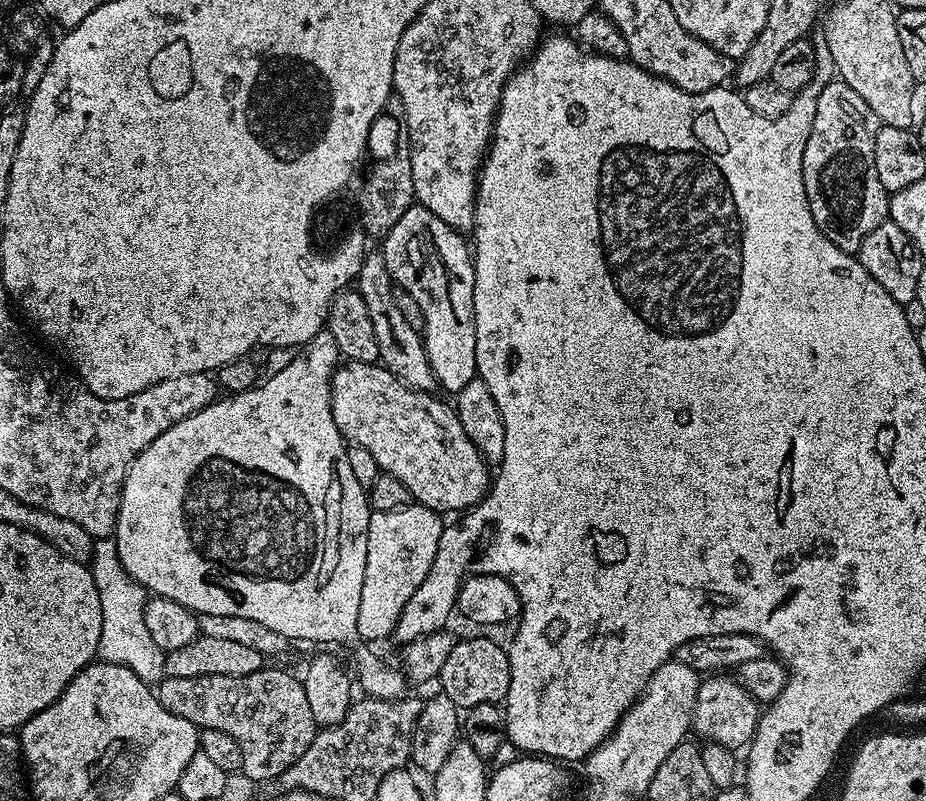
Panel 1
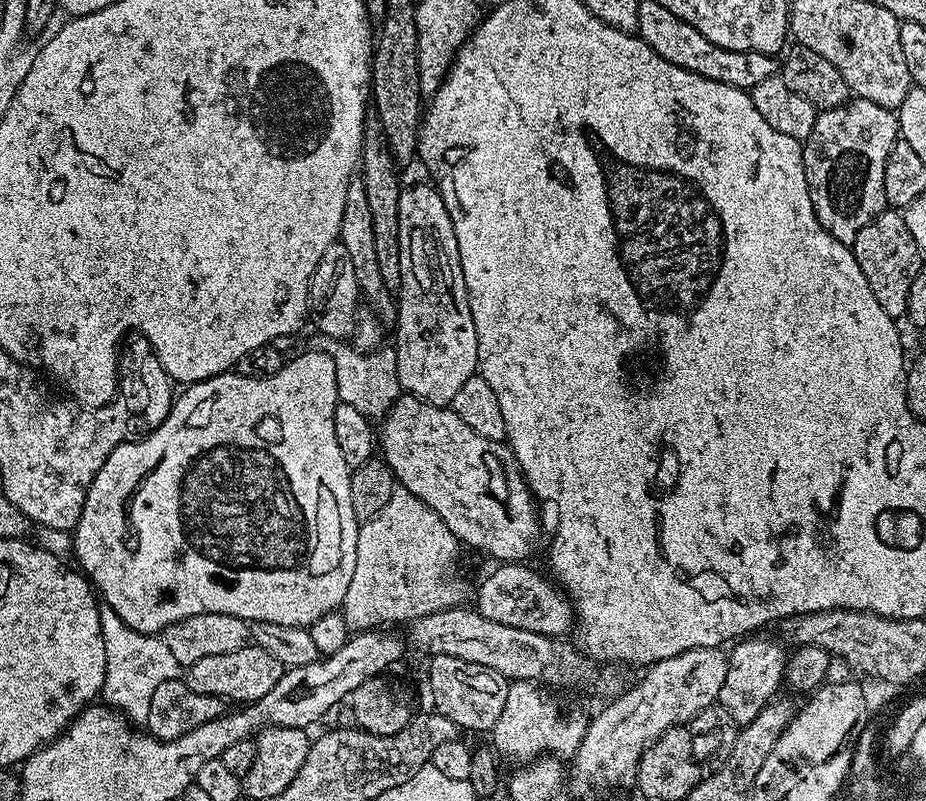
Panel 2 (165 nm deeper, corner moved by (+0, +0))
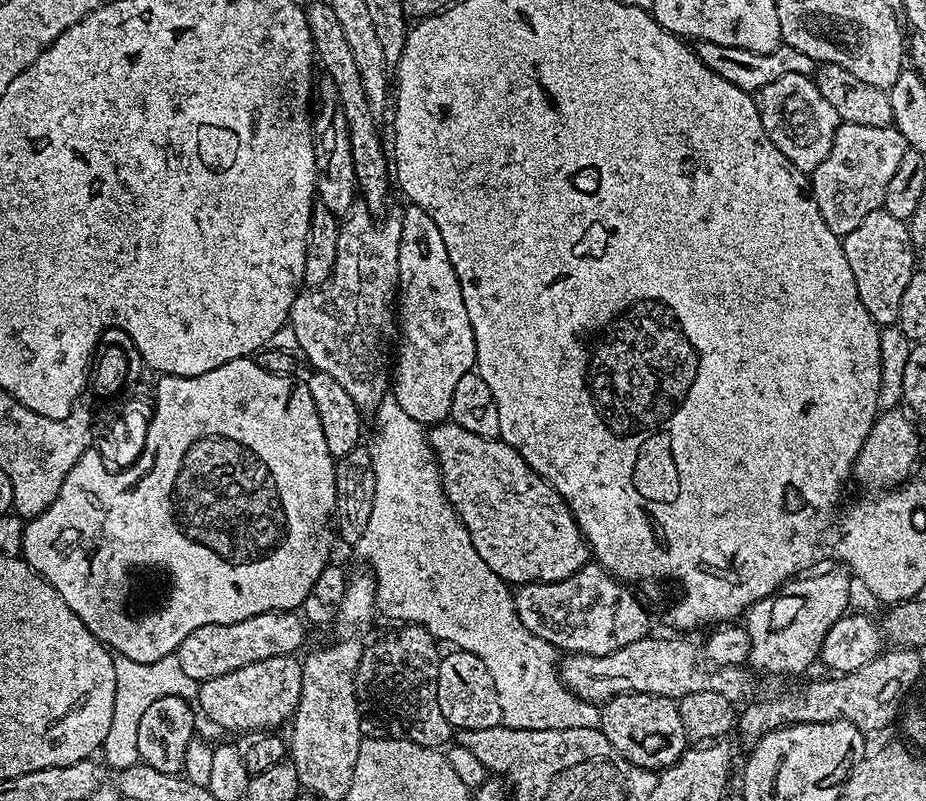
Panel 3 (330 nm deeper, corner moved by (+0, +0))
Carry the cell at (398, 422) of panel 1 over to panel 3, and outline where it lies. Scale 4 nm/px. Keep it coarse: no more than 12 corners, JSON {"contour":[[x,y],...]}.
{"contour":[[428,432],[474,550],[512,586],[589,563],[568,503],[505,440]]}

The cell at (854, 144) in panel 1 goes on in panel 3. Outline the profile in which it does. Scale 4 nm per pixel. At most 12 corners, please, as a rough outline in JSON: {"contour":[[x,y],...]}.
{"contour":[[841,123],[810,174],[835,236],[881,211],[906,145],[894,126]]}

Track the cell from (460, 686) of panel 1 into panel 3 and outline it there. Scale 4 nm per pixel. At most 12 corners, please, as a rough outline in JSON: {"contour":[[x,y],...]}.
{"contour":[[441,655],[438,710],[456,730],[501,724],[486,662]]}

